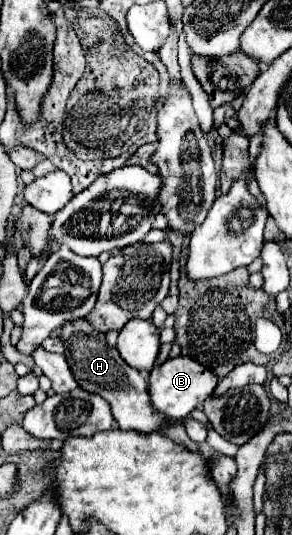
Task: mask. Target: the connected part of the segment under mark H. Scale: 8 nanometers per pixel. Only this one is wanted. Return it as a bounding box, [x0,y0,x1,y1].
[60,320,168,434]

